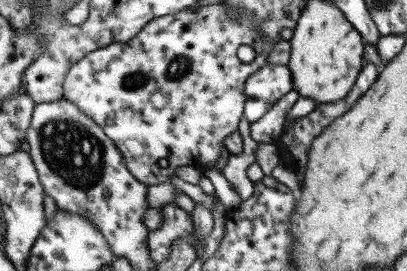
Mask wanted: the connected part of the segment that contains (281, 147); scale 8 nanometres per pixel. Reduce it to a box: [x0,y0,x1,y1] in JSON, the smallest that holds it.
[272,62,380,180]

